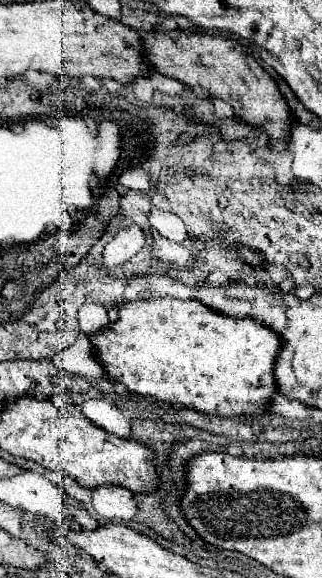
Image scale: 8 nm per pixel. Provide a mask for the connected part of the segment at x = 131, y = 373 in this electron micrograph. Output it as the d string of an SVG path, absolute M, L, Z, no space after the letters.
M137 299L127 301L121 307L111 307L109 325L99 333L89 335L89 339L95 345L107 375L127 385L127 389L137 395L151 395L169 405L181 405L203 415L231 419L235 415L267 415L271 399L277 395L273 369L283 339L279 339L271 327L255 323L255 319L231 319L231 315L219 315L211 311L211 307L193 299Z

